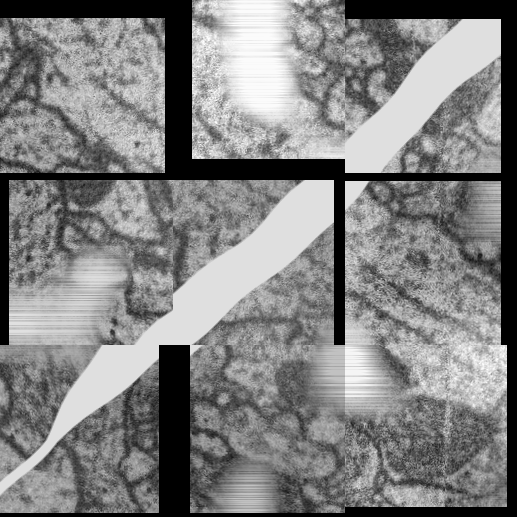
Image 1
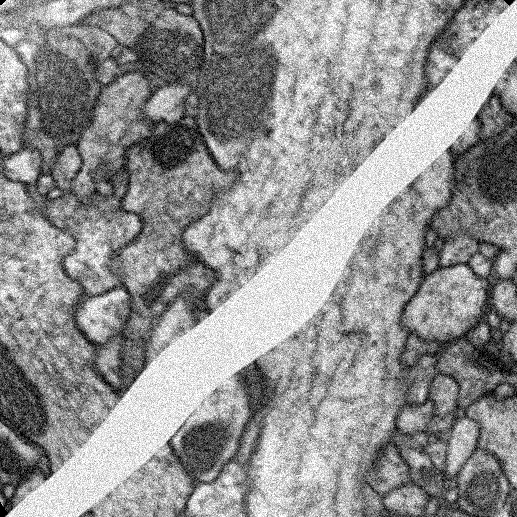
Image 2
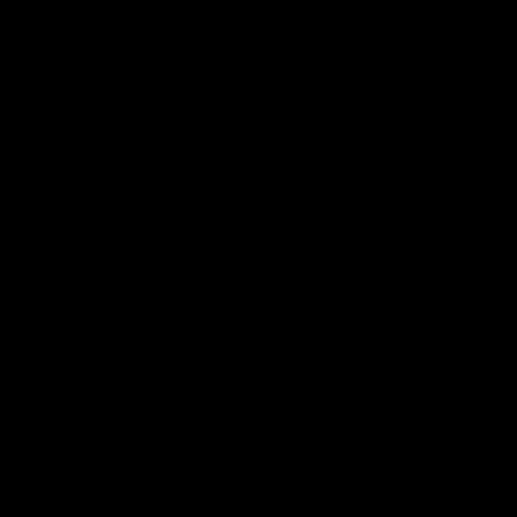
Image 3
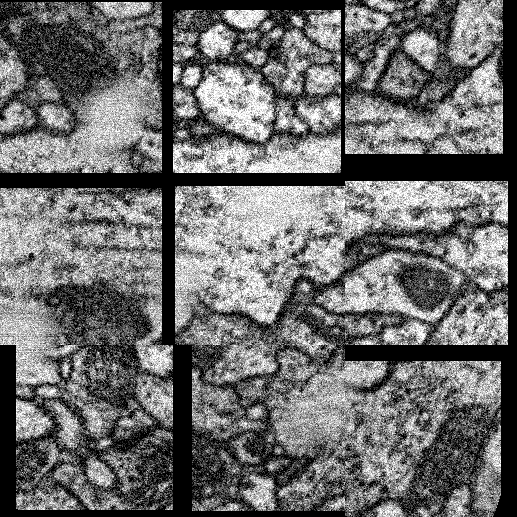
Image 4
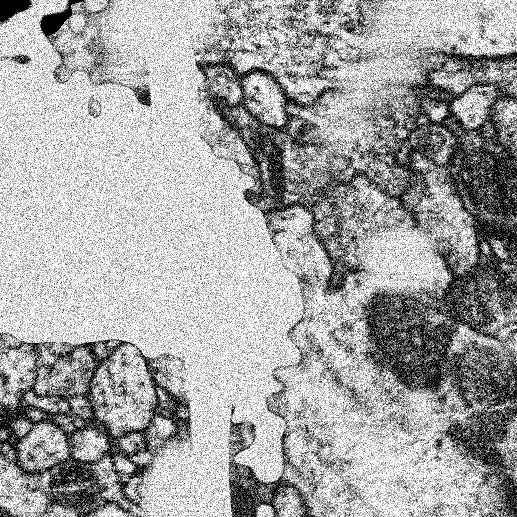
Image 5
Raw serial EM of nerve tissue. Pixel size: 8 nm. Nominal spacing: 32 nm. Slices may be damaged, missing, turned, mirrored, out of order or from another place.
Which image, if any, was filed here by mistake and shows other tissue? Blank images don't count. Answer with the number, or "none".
none

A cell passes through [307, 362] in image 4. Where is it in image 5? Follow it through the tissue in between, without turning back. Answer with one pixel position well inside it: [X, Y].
[366, 141]

